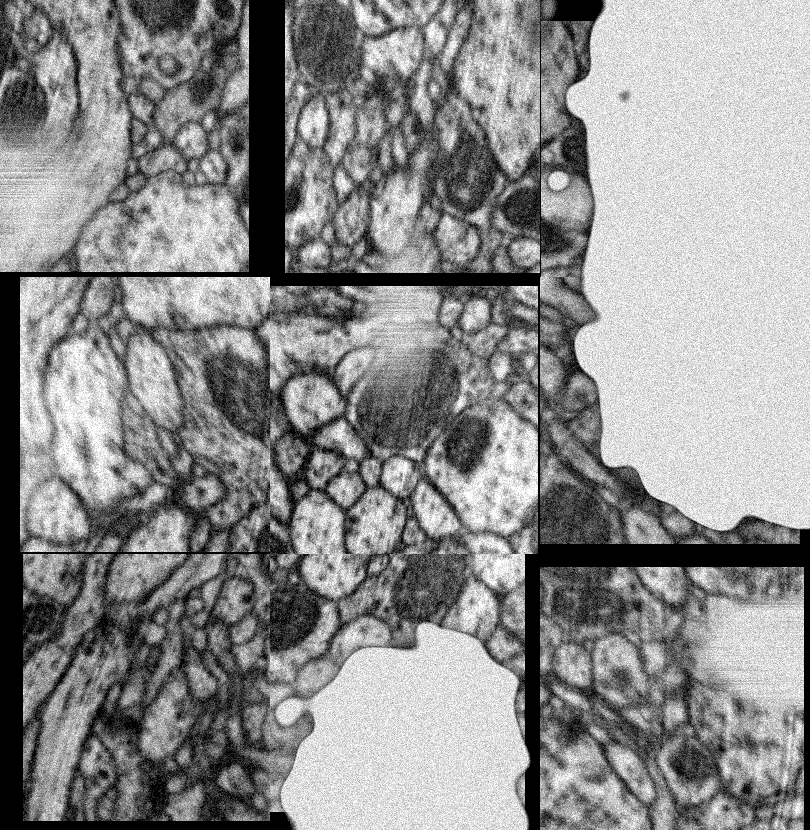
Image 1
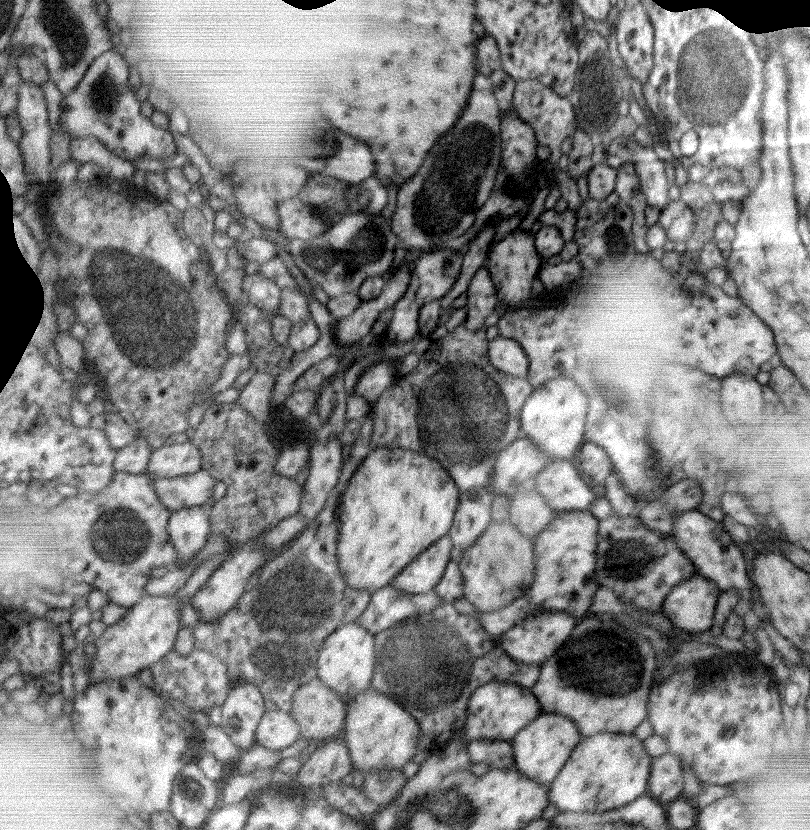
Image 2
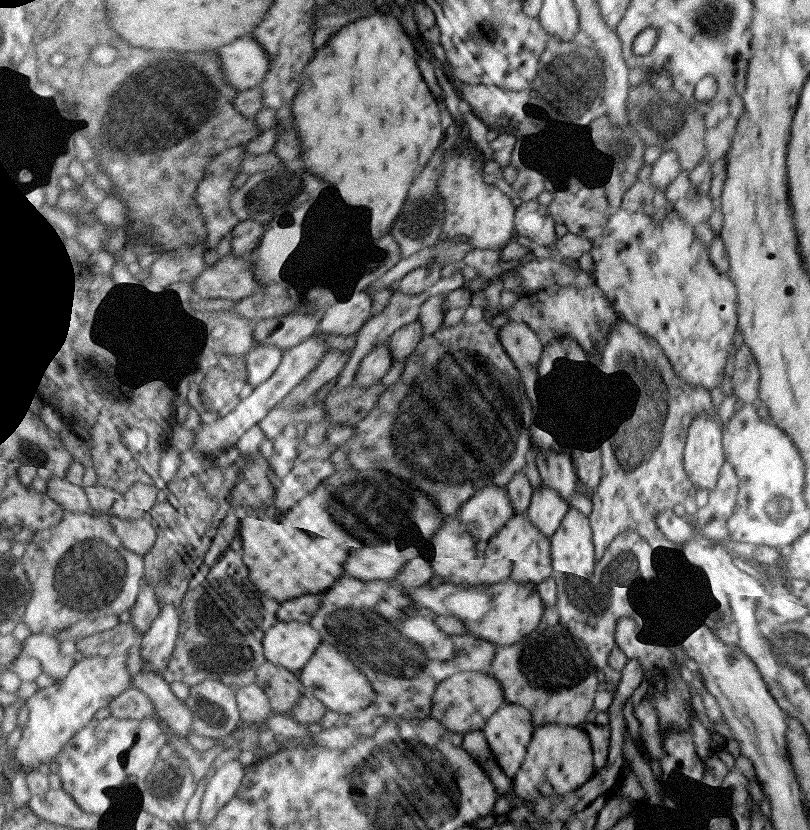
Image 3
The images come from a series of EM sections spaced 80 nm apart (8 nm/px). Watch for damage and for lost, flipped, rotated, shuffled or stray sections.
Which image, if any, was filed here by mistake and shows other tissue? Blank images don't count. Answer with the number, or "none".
none

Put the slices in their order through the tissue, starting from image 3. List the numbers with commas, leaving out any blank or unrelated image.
3, 1, 2

